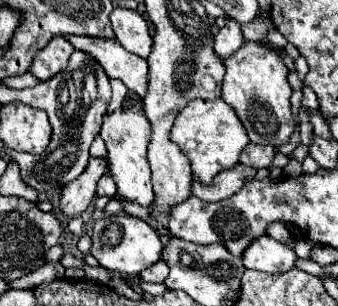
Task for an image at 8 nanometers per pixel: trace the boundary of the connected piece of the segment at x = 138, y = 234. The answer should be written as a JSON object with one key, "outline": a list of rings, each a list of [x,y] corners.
{"outline":[[[130,214],[104,216],[92,228],[92,256],[100,262],[100,266],[112,272],[120,272],[126,276],[140,274],[160,258],[160,252],[162,252],[162,242],[158,234],[144,220],[136,216]]]}

